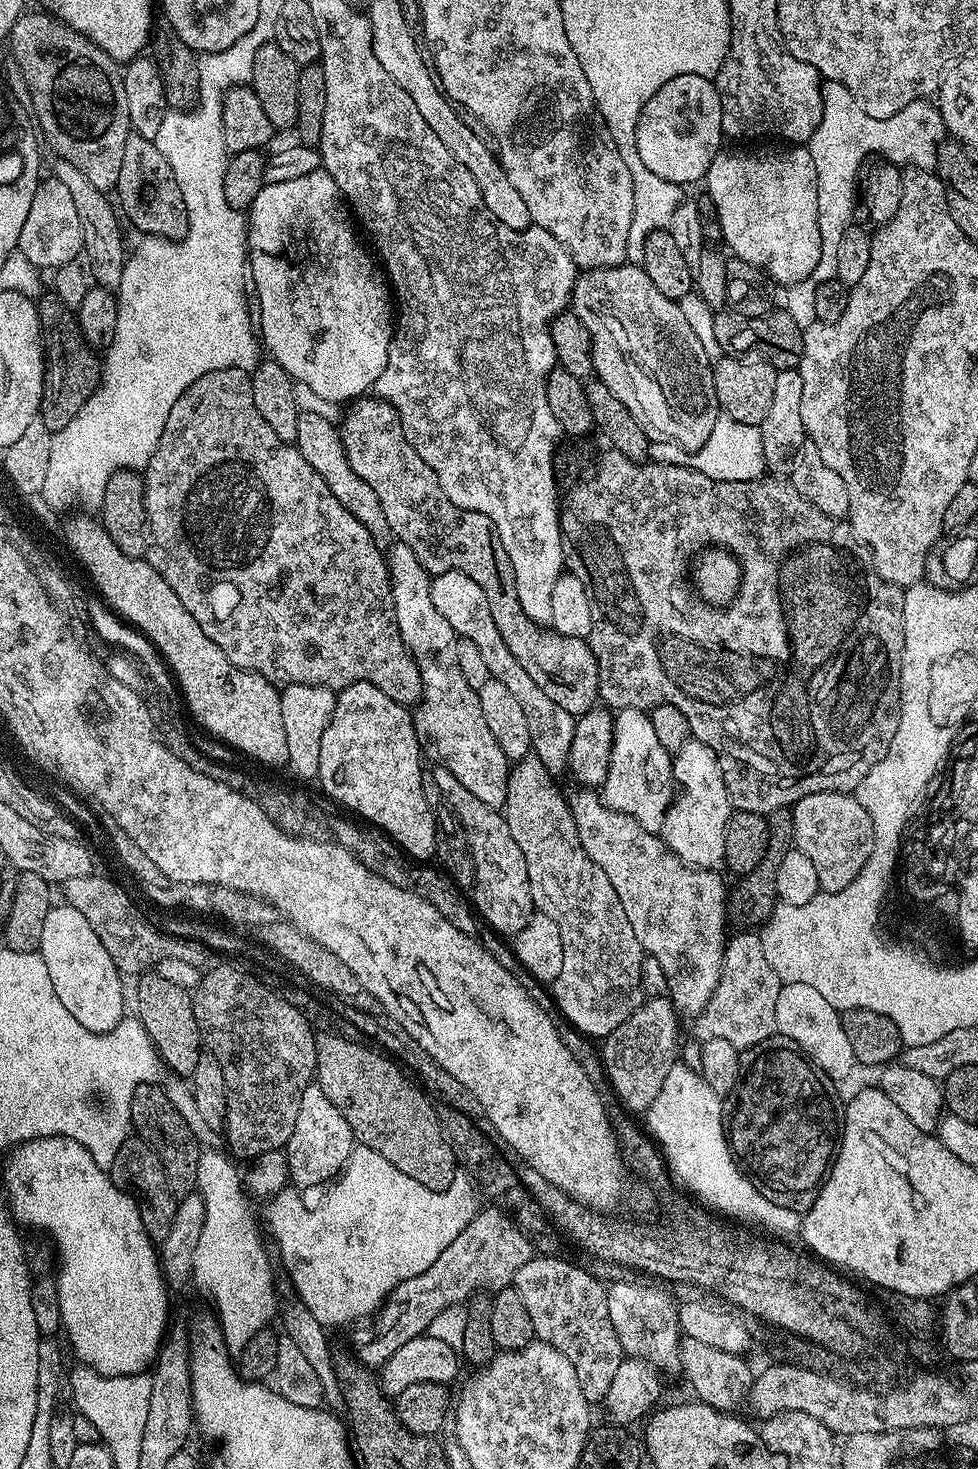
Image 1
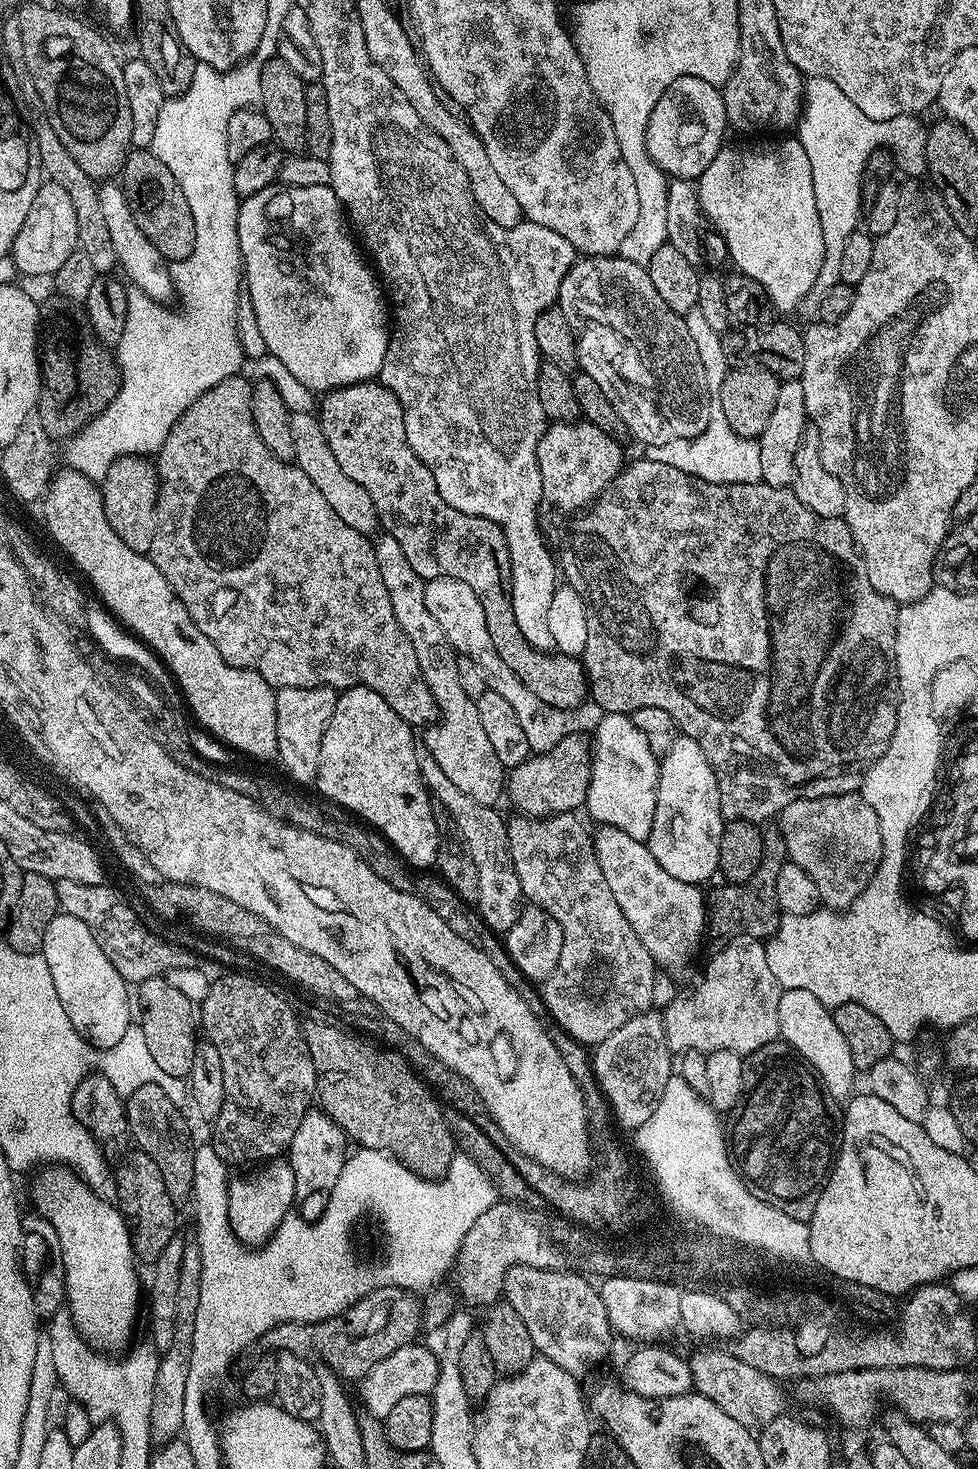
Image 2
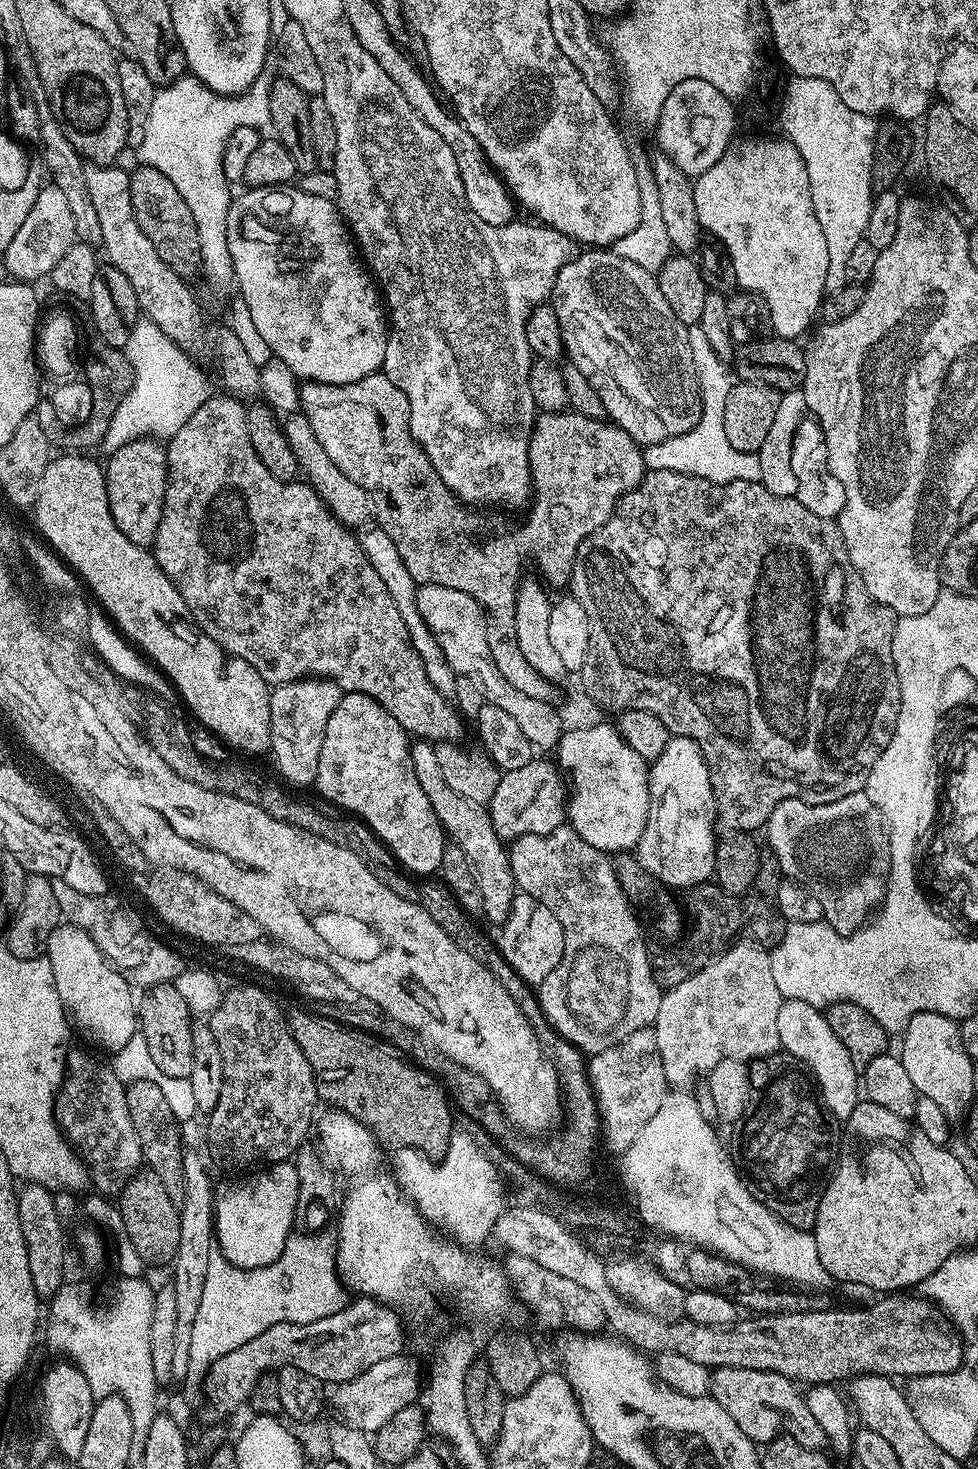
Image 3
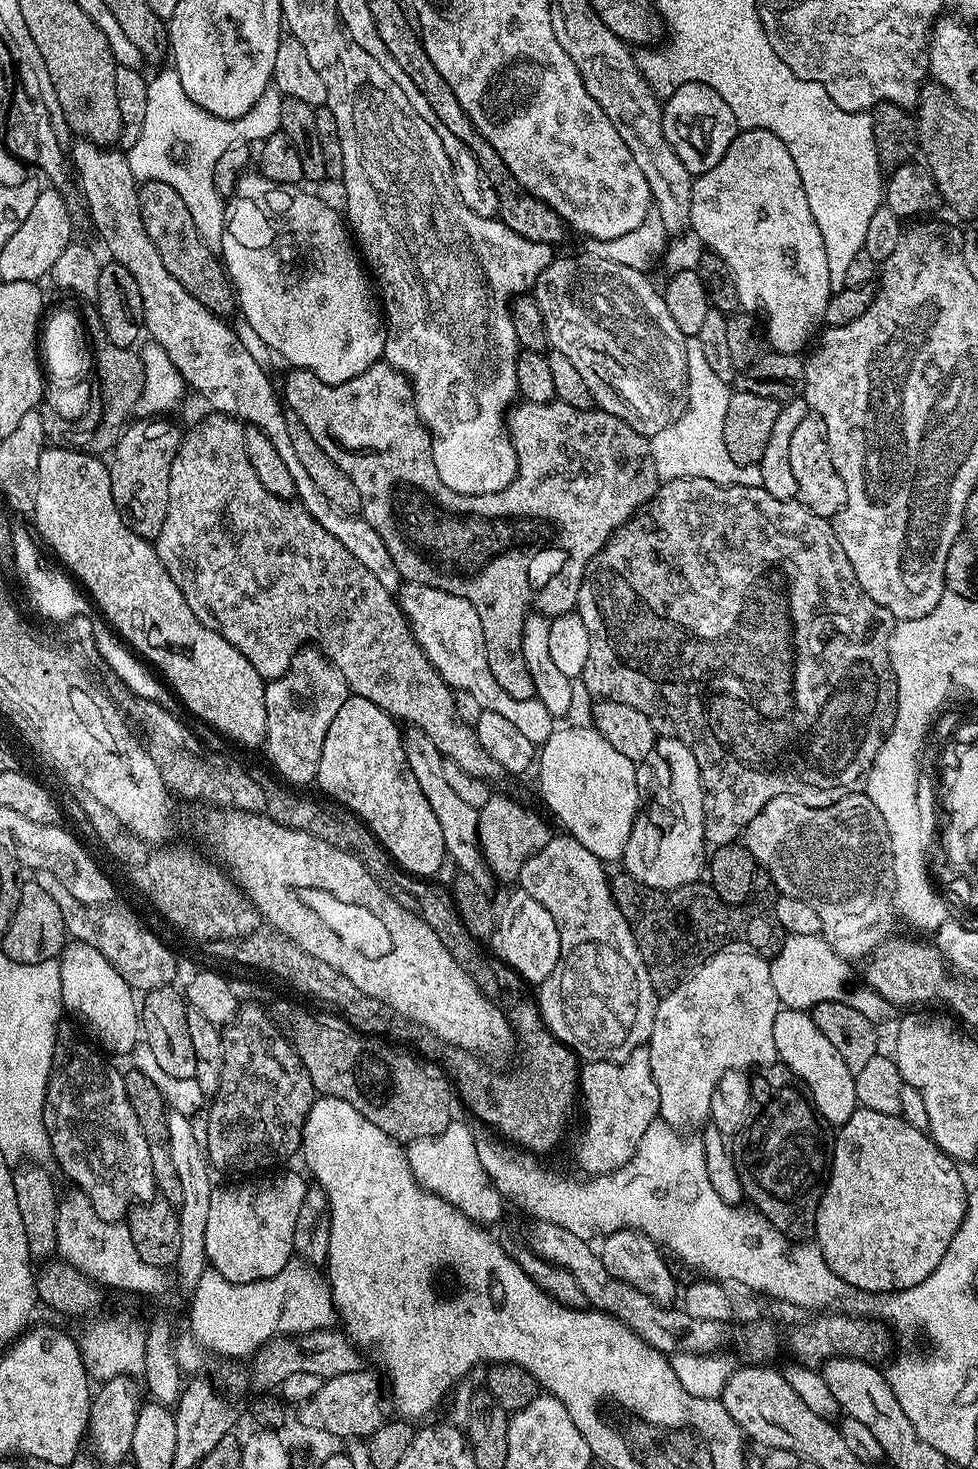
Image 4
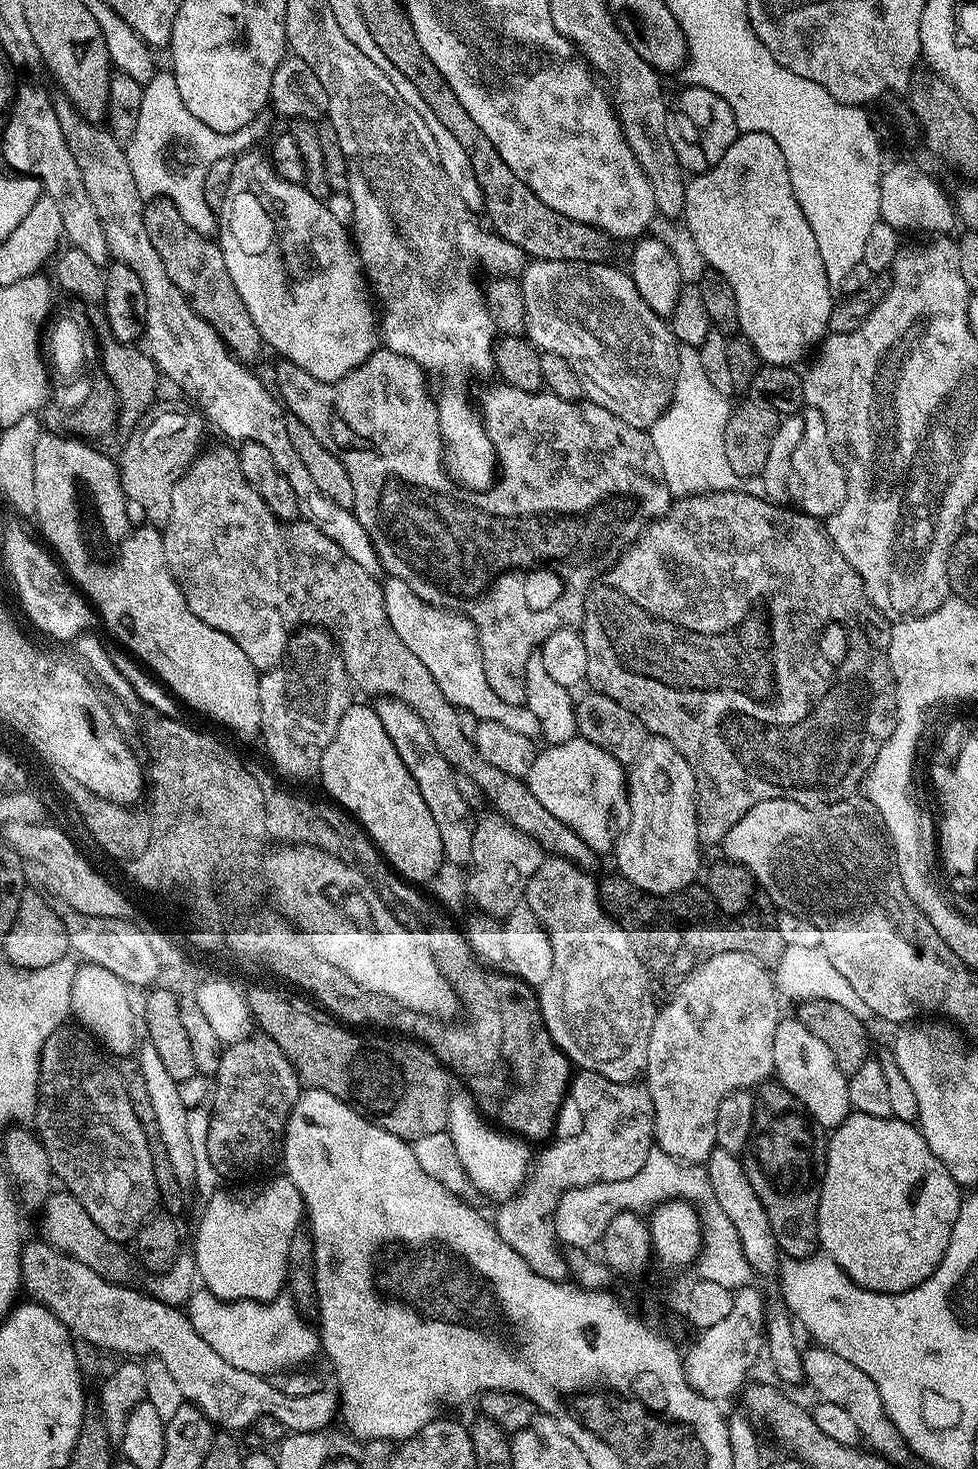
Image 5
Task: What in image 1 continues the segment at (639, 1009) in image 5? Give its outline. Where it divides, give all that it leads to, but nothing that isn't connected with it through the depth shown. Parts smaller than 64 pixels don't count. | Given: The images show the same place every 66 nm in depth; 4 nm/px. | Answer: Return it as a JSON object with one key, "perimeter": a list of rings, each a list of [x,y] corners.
{"perimeter":[[[534,754],[515,761],[508,773],[502,815],[506,826],[510,826],[514,842],[518,842],[518,850],[522,850],[522,858],[526,858],[535,911],[546,914],[546,918],[554,918],[554,922],[558,922],[558,934],[562,934],[562,974],[558,974],[550,986],[551,999],[554,1004],[556,1000],[561,1014],[576,1027],[577,1033],[589,1038],[603,1038],[622,1026],[622,1022],[626,1022],[626,1018],[644,1003],[646,993],[640,986],[640,975],[646,953],[638,938],[634,938],[634,929],[626,918],[626,910],[622,910],[622,902],[618,902],[618,894],[614,894],[614,886],[610,886],[610,878],[606,878],[590,854],[582,850],[571,803],[566,796],[564,800],[552,780],[553,773]]]}

